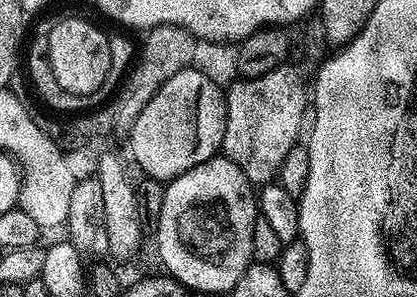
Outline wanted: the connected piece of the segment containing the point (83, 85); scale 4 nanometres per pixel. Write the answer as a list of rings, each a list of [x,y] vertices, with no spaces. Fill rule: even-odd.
[[[67,17],[46,34],[47,58],[53,67],[53,76],[65,91],[78,97],[96,96],[95,92],[111,73],[111,45],[107,37],[91,21],[83,17]]]

